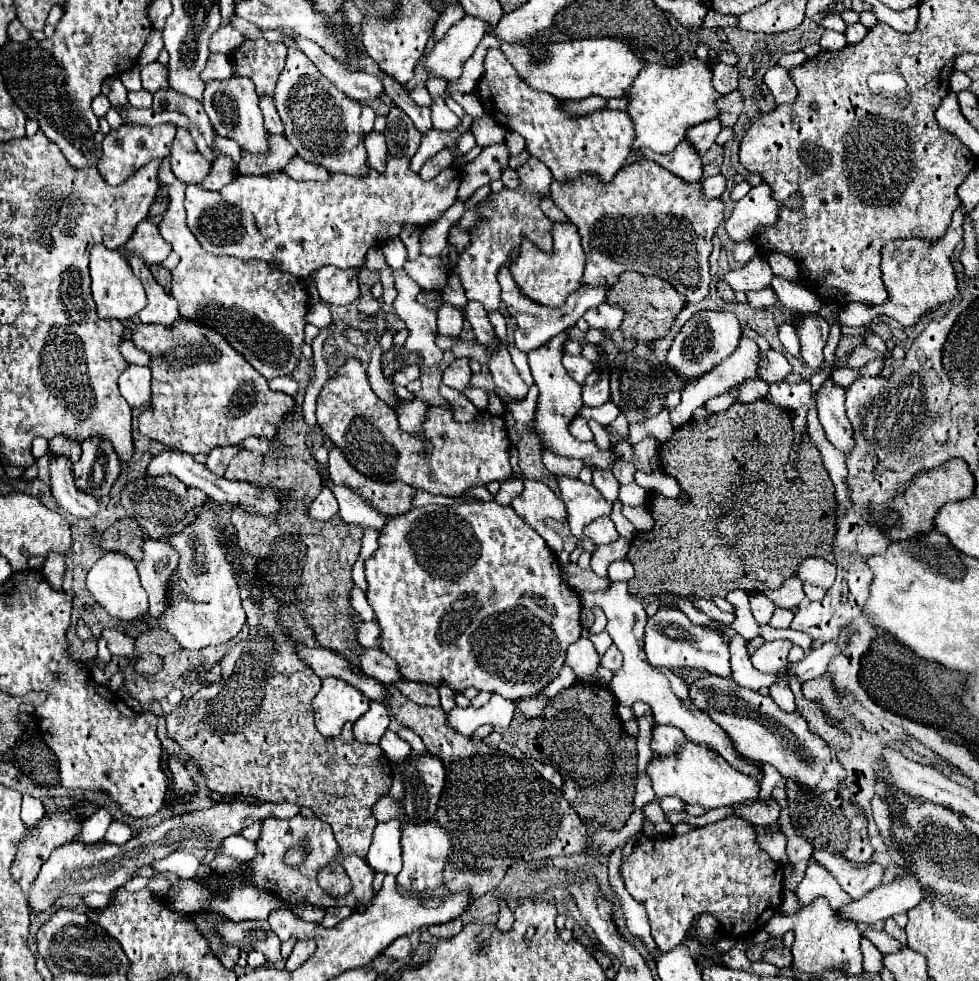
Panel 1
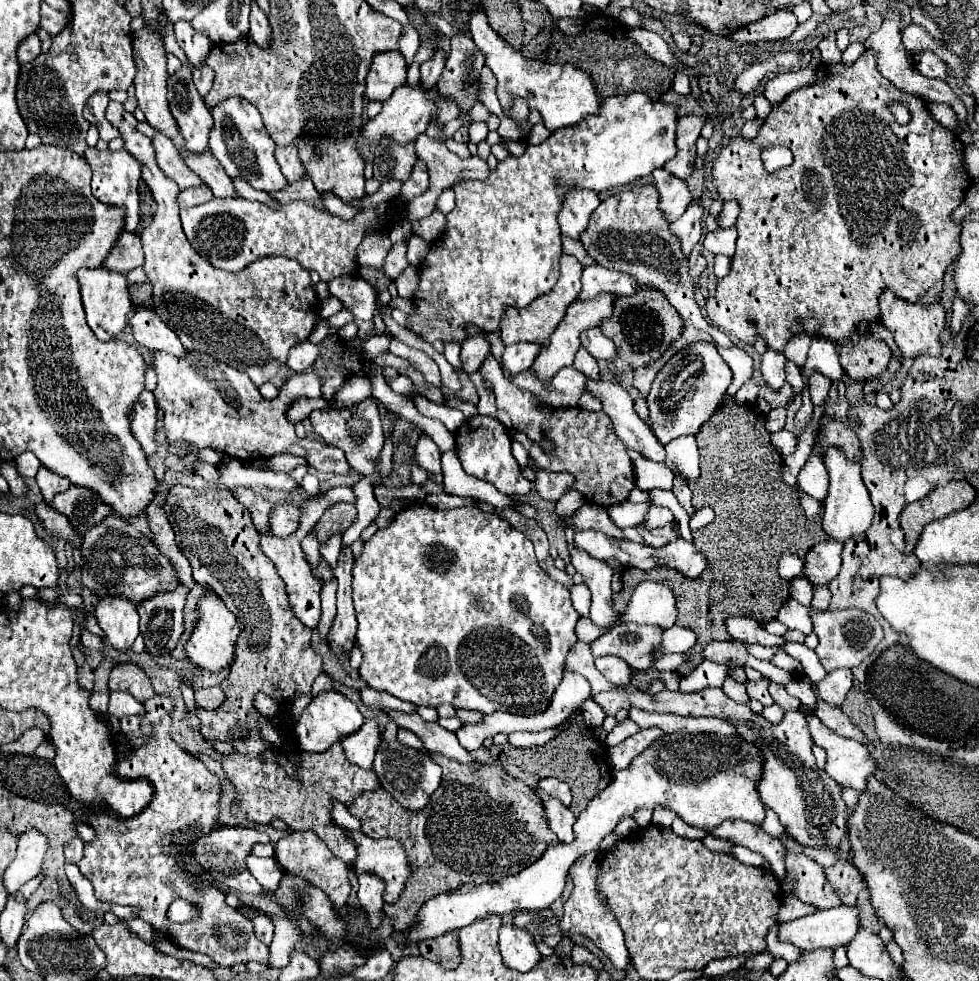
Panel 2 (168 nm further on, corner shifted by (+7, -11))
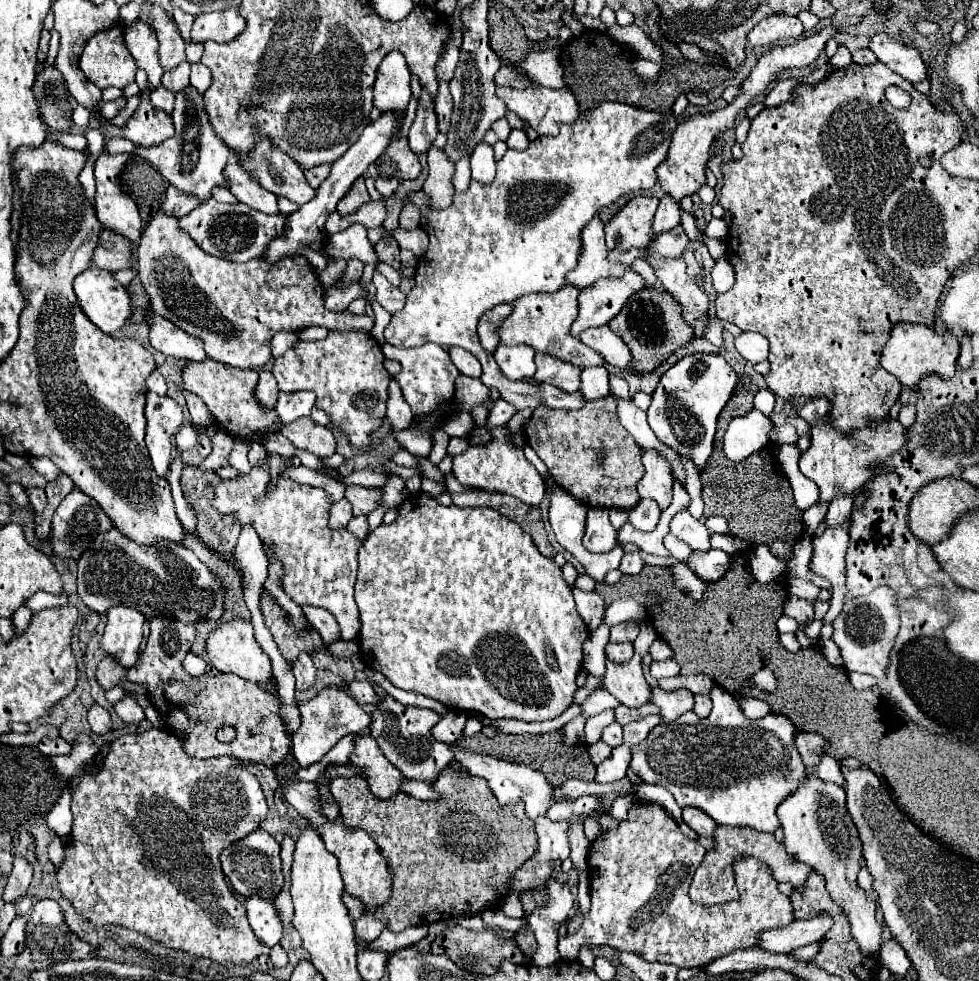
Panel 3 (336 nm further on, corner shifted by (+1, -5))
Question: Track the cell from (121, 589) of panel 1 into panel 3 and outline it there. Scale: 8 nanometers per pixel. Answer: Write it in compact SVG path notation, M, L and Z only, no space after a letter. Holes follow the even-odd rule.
M116 606L108 610L108 622L100 646L106 654L114 656L114 660L122 668L130 668L138 660L138 650L142 642L142 626L146 618L126 606Z

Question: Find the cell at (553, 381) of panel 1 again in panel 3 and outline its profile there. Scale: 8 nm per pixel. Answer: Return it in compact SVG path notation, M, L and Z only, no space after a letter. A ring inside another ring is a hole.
M628 270L622 278L604 278L582 290L578 298L580 314L572 324L572 336L578 338L590 326L608 324L622 310L624 302L642 288L646 288L644 280Z

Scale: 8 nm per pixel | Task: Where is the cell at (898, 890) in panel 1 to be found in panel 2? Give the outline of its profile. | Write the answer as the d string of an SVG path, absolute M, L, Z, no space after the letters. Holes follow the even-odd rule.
M838 906L830 910L818 910L812 916L780 924L778 938L802 950L836 948L846 946L856 936L858 928L860 928L860 908Z

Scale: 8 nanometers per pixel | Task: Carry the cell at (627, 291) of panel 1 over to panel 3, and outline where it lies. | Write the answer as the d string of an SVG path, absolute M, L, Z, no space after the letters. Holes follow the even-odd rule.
M644 288L636 292L624 308L618 312L616 318L612 318L612 324L608 324L632 350L632 370L638 374L652 372L658 368L674 350L682 348L694 338L694 330L682 320L680 304L668 294L654 288Z

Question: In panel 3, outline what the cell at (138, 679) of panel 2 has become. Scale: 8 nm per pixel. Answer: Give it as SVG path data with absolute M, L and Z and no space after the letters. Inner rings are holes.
M106 656L106 658L98 664L96 680L98 680L98 684L100 684L104 690L110 690L110 688L114 688L114 686L122 686L124 690L136 690L134 684L130 684L130 682L126 680L126 670L120 668L112 656Z

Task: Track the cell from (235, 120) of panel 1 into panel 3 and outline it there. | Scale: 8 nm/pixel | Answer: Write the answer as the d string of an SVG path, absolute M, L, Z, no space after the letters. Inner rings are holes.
M268 138L256 142L256 148L240 166L250 172L268 192L284 196L302 206L316 196L316 190L306 182L300 166L286 154L274 148Z

